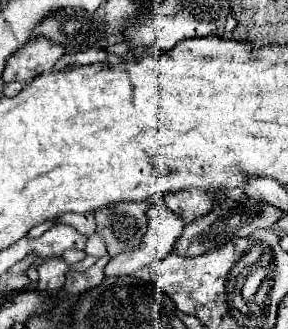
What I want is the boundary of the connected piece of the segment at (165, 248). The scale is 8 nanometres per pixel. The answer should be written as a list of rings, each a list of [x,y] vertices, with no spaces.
[[[162,198],[157,204],[151,204],[147,210],[149,216],[149,230],[139,248],[129,250],[127,254],[117,254],[105,268],[105,276],[121,276],[121,274],[135,274],[137,270],[163,260],[171,254],[171,248],[179,240],[183,232],[183,220],[175,212],[167,208]]]

